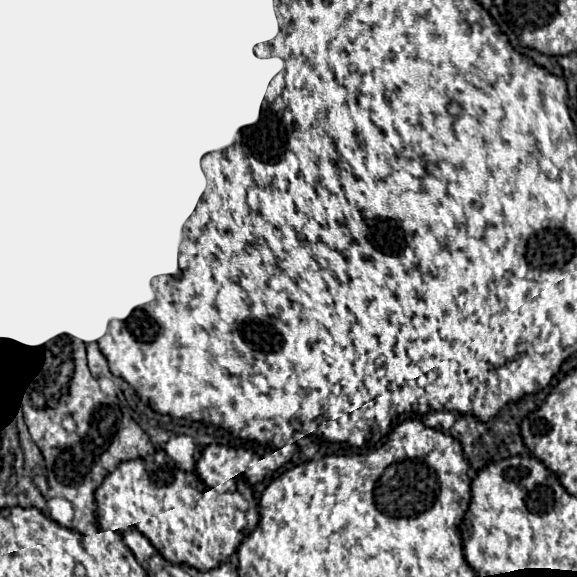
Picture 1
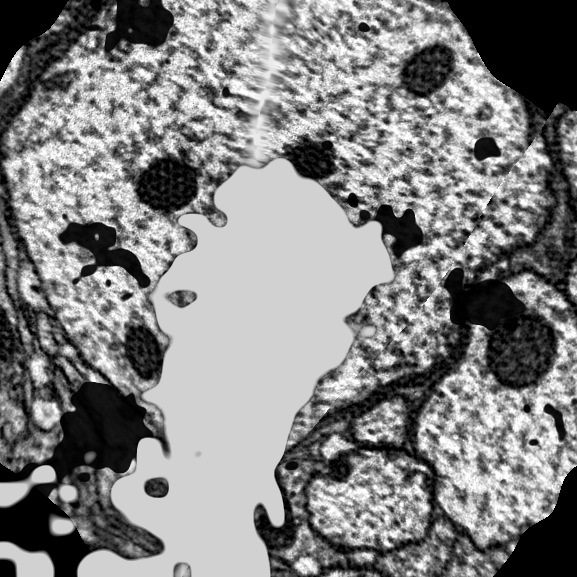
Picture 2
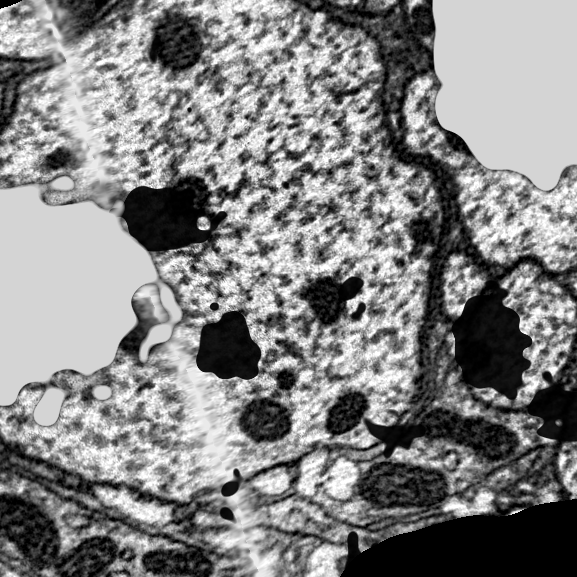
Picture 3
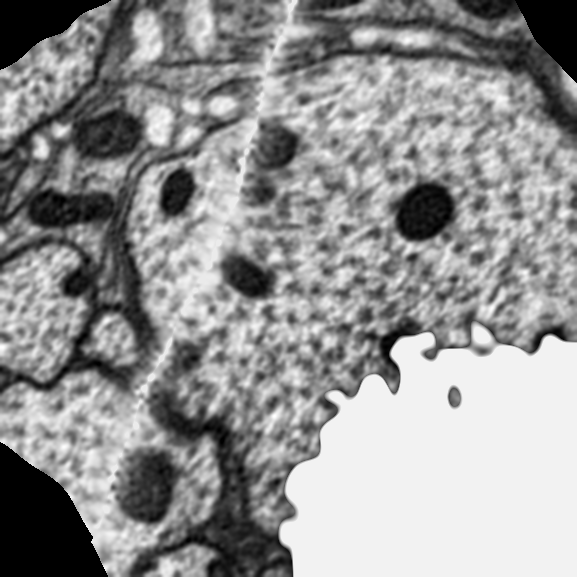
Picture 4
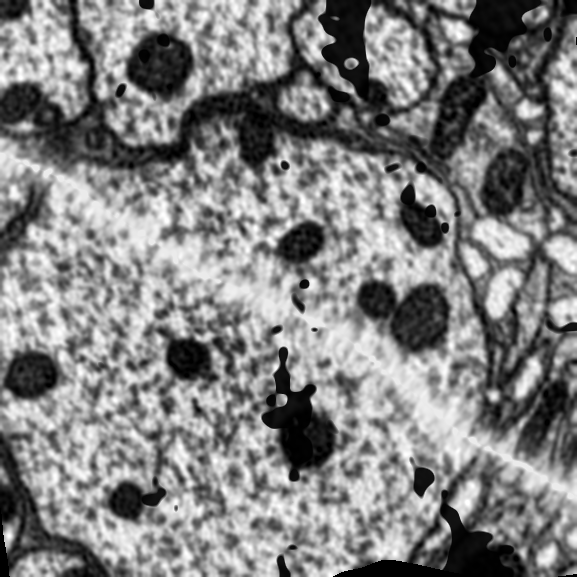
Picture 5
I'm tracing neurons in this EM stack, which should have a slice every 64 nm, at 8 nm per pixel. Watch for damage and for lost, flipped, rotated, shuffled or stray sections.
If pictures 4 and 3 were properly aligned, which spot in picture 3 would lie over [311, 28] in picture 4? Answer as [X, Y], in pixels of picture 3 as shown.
[198, 536]

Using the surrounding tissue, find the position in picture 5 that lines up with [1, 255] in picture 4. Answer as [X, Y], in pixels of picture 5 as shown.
[434, 36]

